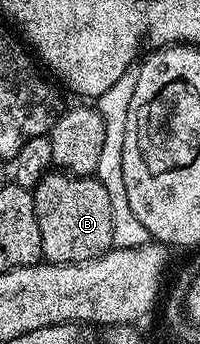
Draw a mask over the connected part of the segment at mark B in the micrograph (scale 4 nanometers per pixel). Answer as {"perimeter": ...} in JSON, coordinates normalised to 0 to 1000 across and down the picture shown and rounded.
{"perimeter":[[[245,500],[160,547],[160,561],[180,651],[200,651],[210,747],[235,765],[410,765],[490,750],[560,724],[560,590],[490,515]]]}

